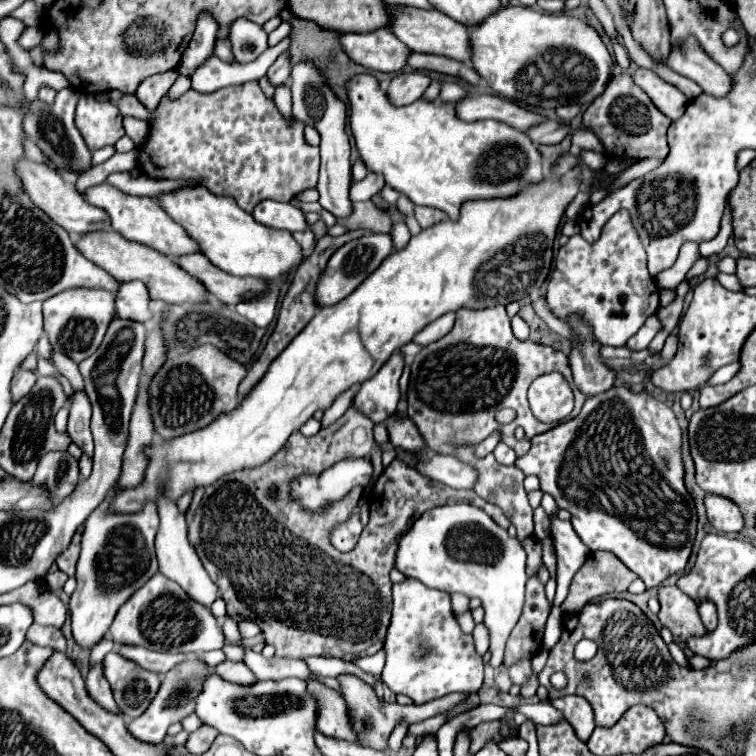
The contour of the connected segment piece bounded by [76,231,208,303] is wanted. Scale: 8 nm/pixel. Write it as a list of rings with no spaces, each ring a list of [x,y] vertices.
[[[96,231],[90,235],[84,235],[76,243],[78,251],[86,255],[92,263],[106,269],[114,279],[118,281],[132,281],[138,279],[148,287],[148,293],[152,299],[160,299],[166,303],[204,303],[206,293],[196,279],[192,279],[182,267],[176,267],[176,261],[168,259],[166,255],[158,253],[156,249],[150,249],[146,245],[138,245],[136,241],[128,241],[116,231]]]

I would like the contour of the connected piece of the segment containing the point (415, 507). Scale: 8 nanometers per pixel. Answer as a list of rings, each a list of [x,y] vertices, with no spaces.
[[[354,407],[348,409],[334,425],[330,425],[324,431],[318,431],[314,437],[304,437],[302,433],[294,433],[284,449],[276,453],[268,463],[254,469],[236,471],[230,475],[224,475],[210,487],[198,487],[194,491],[194,499],[190,503],[190,509],[186,511],[186,523],[188,523],[188,541],[196,549],[200,561],[204,563],[208,575],[218,585],[222,599],[226,605],[248,605],[244,609],[246,619],[254,619],[258,627],[262,629],[266,643],[276,647],[278,657],[288,659],[304,659],[308,655],[330,655],[338,659],[348,659],[348,655],[372,655],[382,649],[386,627],[390,623],[390,611],[392,611],[392,583],[390,583],[390,569],[394,567],[394,555],[398,549],[398,539],[410,529],[410,525],[428,509],[466,501],[474,503],[476,507],[484,509],[500,527],[508,529],[510,521],[504,517],[502,509],[496,505],[490,505],[482,497],[478,497],[474,491],[456,491],[446,485],[438,485],[436,481],[420,475],[410,465],[402,463],[400,459],[392,461],[380,479],[376,481],[370,499],[370,523],[364,527],[358,545],[352,551],[338,551],[330,543],[330,531],[348,521],[354,503],[362,497],[362,487],[354,487],[342,501],[334,503],[324,515],[312,515],[306,513],[298,503],[292,503],[288,497],[288,479],[300,475],[300,473],[320,473],[328,467],[328,463],[336,463],[338,445],[352,445],[358,437],[372,437],[374,423],[360,415]]]

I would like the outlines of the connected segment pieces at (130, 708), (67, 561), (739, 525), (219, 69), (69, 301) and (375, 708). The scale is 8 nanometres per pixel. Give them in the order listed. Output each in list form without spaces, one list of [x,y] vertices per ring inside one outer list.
[[[110,651],[104,657],[102,667],[122,715],[128,719],[140,717],[160,689],[158,675],[142,669],[138,663],[122,657],[116,651]]]
[[[76,533],[72,537],[72,543],[68,545],[66,551],[62,551],[56,559],[58,569],[64,571],[68,577],[74,577],[76,573],[76,563],[78,563],[78,553],[80,553],[80,533]]]
[[[706,495],[704,503],[708,511],[708,521],[714,529],[722,533],[740,533],[744,529],[744,517],[740,515],[736,503],[732,503],[730,499],[720,495]]]
[[[284,37],[278,45],[268,47],[264,51],[264,55],[260,55],[256,61],[252,61],[248,65],[228,63],[228,61],[218,59],[216,55],[212,55],[212,59],[208,59],[208,63],[204,63],[204,67],[192,75],[192,89],[196,87],[198,91],[216,91],[226,85],[258,81],[260,75],[266,75],[268,67],[276,61],[276,57],[288,49],[288,39],[290,37]]]
[[[78,287],[72,291],[62,291],[60,295],[44,301],[44,329],[52,349],[68,355],[76,363],[84,361],[98,349],[114,315],[114,295],[110,291]]]
[[[342,673],[336,677],[338,683],[340,683],[340,689],[342,689],[342,697],[346,701],[346,707],[348,707],[348,715],[352,719],[352,731],[356,731],[356,743],[362,745],[362,747],[372,747],[376,751],[384,751],[386,745],[388,745],[388,737],[392,735],[392,731],[396,729],[396,725],[400,721],[406,721],[408,725],[412,723],[420,723],[428,717],[434,717],[438,713],[444,713],[456,705],[460,705],[462,701],[468,699],[468,695],[460,695],[460,693],[452,693],[452,695],[446,695],[446,697],[440,697],[440,699],[434,699],[430,703],[424,703],[424,705],[398,705],[398,703],[390,703],[386,699],[380,699],[376,695],[376,691],[366,685],[366,681],[362,681],[360,677],[356,675],[350,675],[350,673]]]

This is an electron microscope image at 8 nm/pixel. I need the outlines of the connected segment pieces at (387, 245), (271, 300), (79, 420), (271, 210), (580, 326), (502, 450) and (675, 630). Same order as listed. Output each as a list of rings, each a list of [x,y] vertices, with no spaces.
[[[370,233],[370,235],[364,235],[360,239],[354,239],[346,245],[342,245],[328,261],[322,277],[320,277],[320,283],[318,283],[318,289],[316,289],[316,301],[318,305],[334,305],[338,301],[342,301],[344,297],[348,297],[368,275],[372,275],[380,263],[394,251],[394,245],[392,245],[392,239],[390,235],[384,235],[384,233]]]
[[[270,283],[272,291],[264,297],[254,297],[248,301],[242,301],[236,305],[236,311],[244,315],[248,321],[252,321],[256,327],[268,327],[276,313],[276,301],[278,301],[278,285]]]
[[[74,391],[70,397],[70,417],[68,417],[70,439],[88,455],[94,451],[90,433],[90,403],[84,391]]]
[[[264,199],[254,207],[252,213],[262,225],[268,225],[272,229],[286,229],[286,231],[304,231],[306,219],[304,213],[290,205],[290,203],[280,203],[280,201],[272,201],[272,199]]]
[[[568,315],[564,323],[574,331],[568,361],[578,389],[586,395],[598,395],[612,389],[616,381],[616,371],[602,363],[602,345],[596,343],[592,327],[588,327],[588,323],[584,323],[584,319],[580,319],[578,315]]]
[[[500,443],[500,445],[494,449],[494,455],[496,455],[496,459],[498,459],[500,463],[506,463],[506,465],[514,465],[514,461],[516,461],[514,451],[512,451],[508,445],[504,445],[504,443]]]
[[[660,587],[658,591],[660,601],[660,623],[676,637],[676,645],[684,651],[688,649],[690,635],[706,635],[706,627],[700,621],[700,615],[696,611],[696,603],[682,593],[678,587]]]

